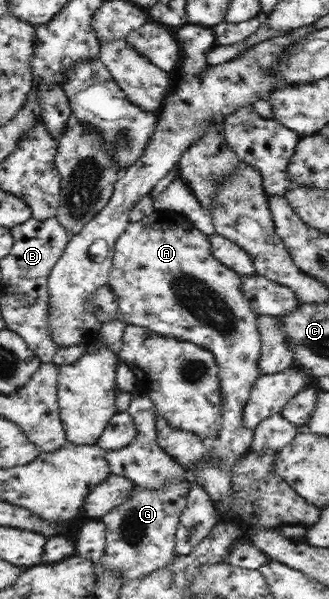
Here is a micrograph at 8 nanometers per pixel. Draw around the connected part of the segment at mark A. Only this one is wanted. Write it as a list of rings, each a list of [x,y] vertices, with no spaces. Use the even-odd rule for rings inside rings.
[[[156,210],[141,221],[128,224],[119,235],[114,245],[114,256],[108,282],[113,286],[119,302],[119,318],[125,324],[142,325],[156,333],[167,337],[175,337],[183,341],[192,341],[197,345],[209,348],[218,365],[220,394],[222,406],[215,420],[214,433],[200,434],[193,430],[179,429],[171,425],[165,416],[155,412],[154,430],[155,439],[159,447],[166,451],[176,461],[183,464],[197,462],[195,473],[196,481],[203,486],[211,496],[215,507],[227,502],[230,488],[228,469],[226,468],[235,456],[251,448],[254,439],[254,430],[247,426],[243,411],[250,396],[250,387],[257,376],[262,372],[259,367],[261,357],[260,338],[256,328],[257,313],[251,306],[251,300],[246,296],[246,279],[234,269],[220,262],[213,254],[211,236],[197,229],[187,216],[173,210]],[[205,454],[221,456],[221,467],[200,467],[199,457]]]

